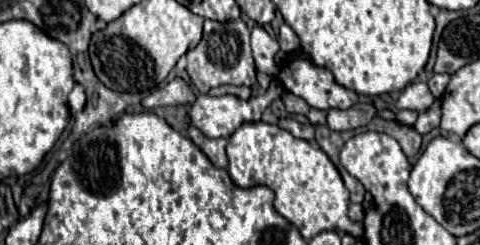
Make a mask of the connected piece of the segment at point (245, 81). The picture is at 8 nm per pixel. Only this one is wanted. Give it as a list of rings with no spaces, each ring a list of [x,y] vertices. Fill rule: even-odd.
[[[204,20],[204,36],[200,44],[186,52],[188,58],[188,76],[192,84],[202,92],[208,94],[210,88],[220,84],[234,84],[234,86],[252,86],[256,82],[256,66],[250,50],[250,30],[244,20],[232,22],[214,22]]]

